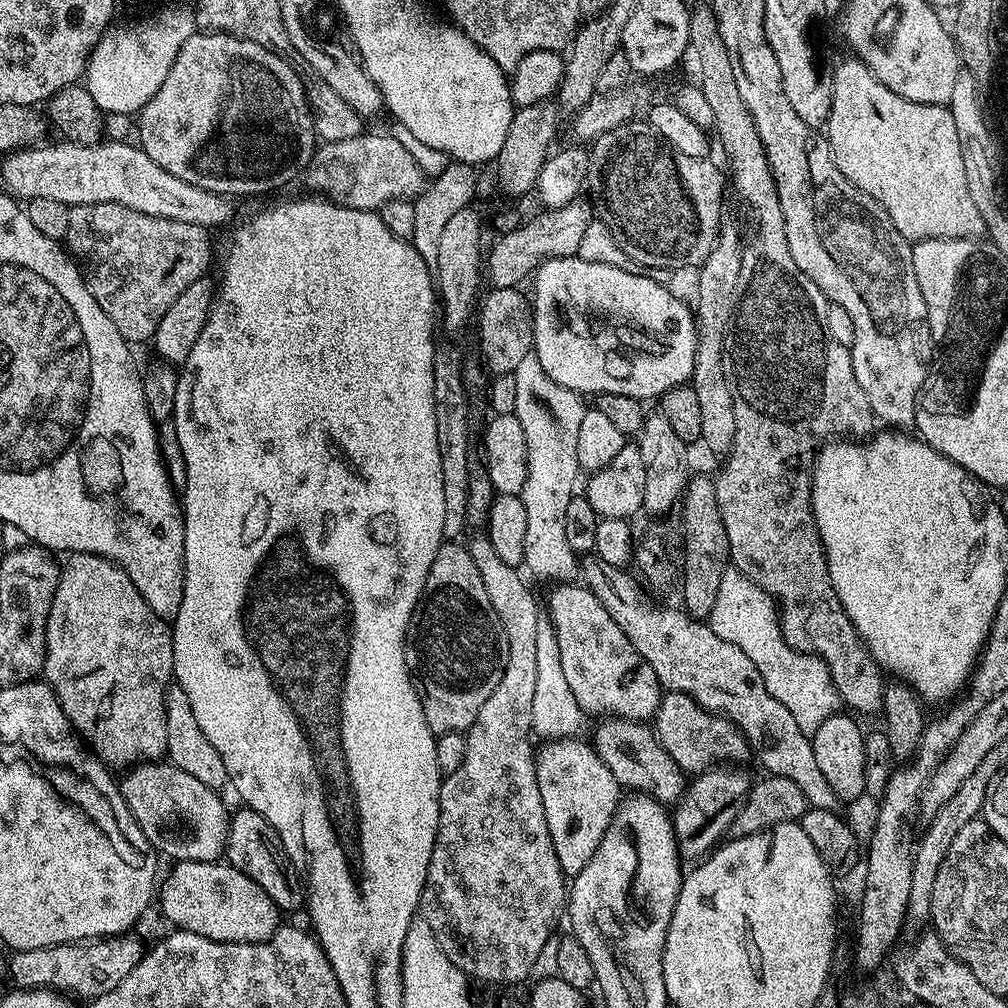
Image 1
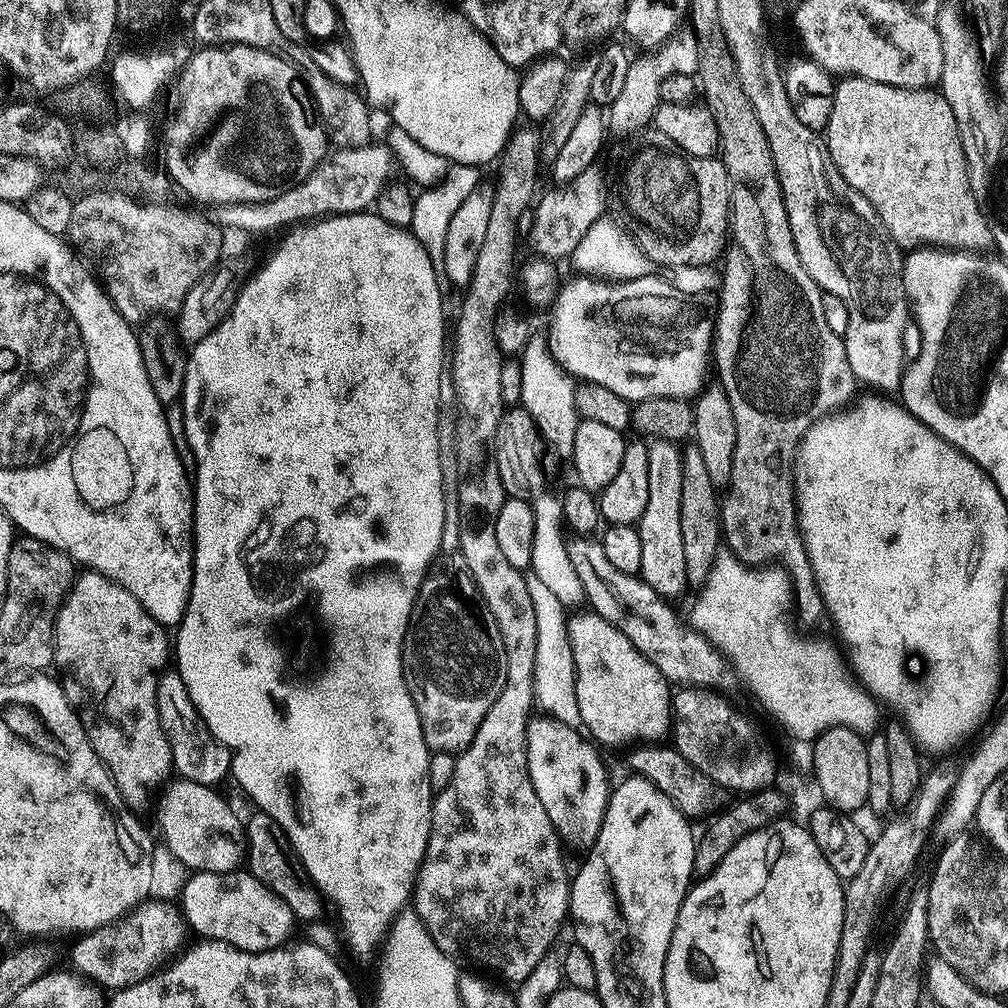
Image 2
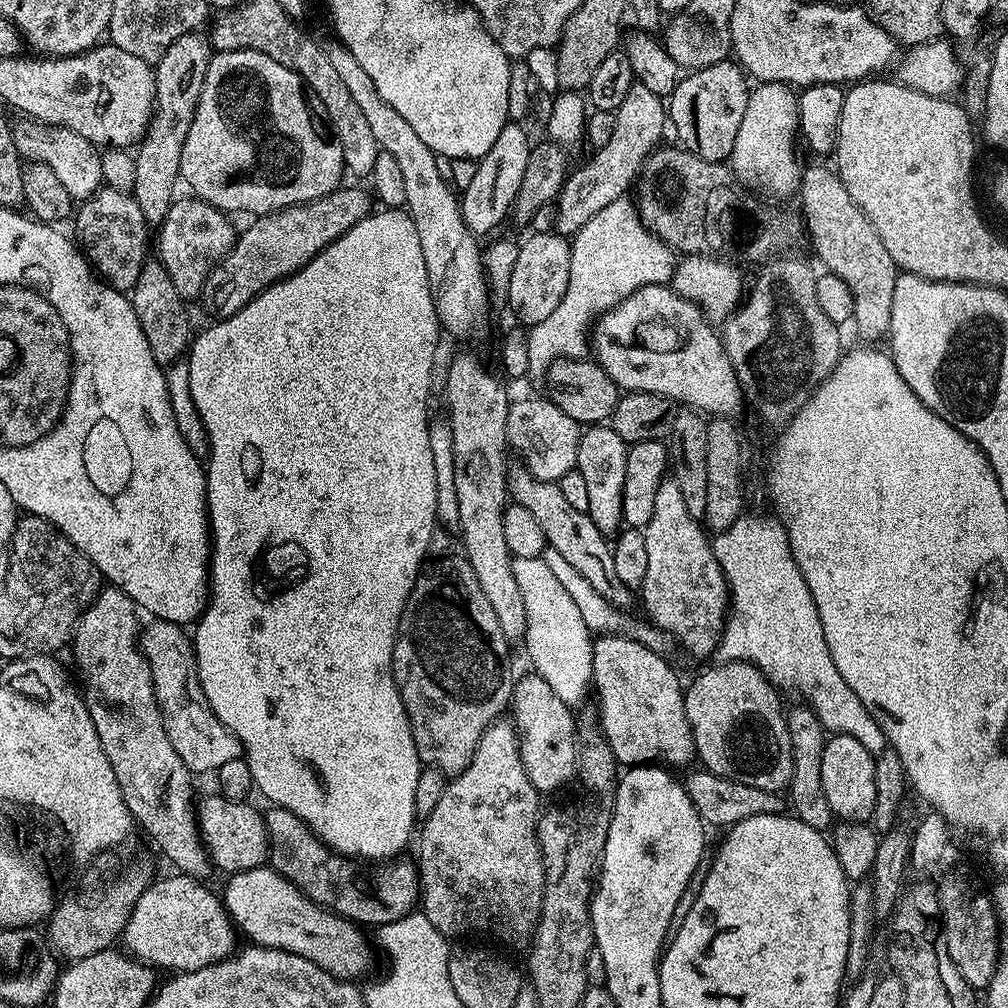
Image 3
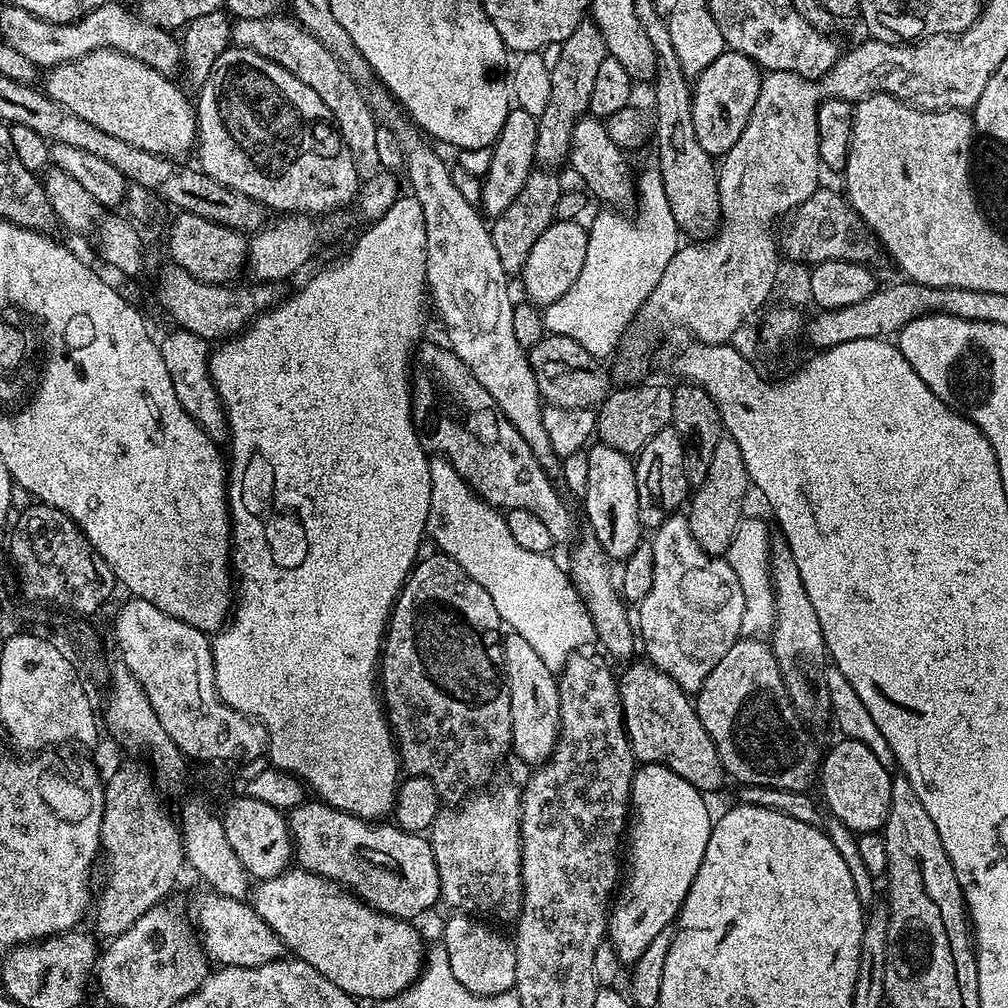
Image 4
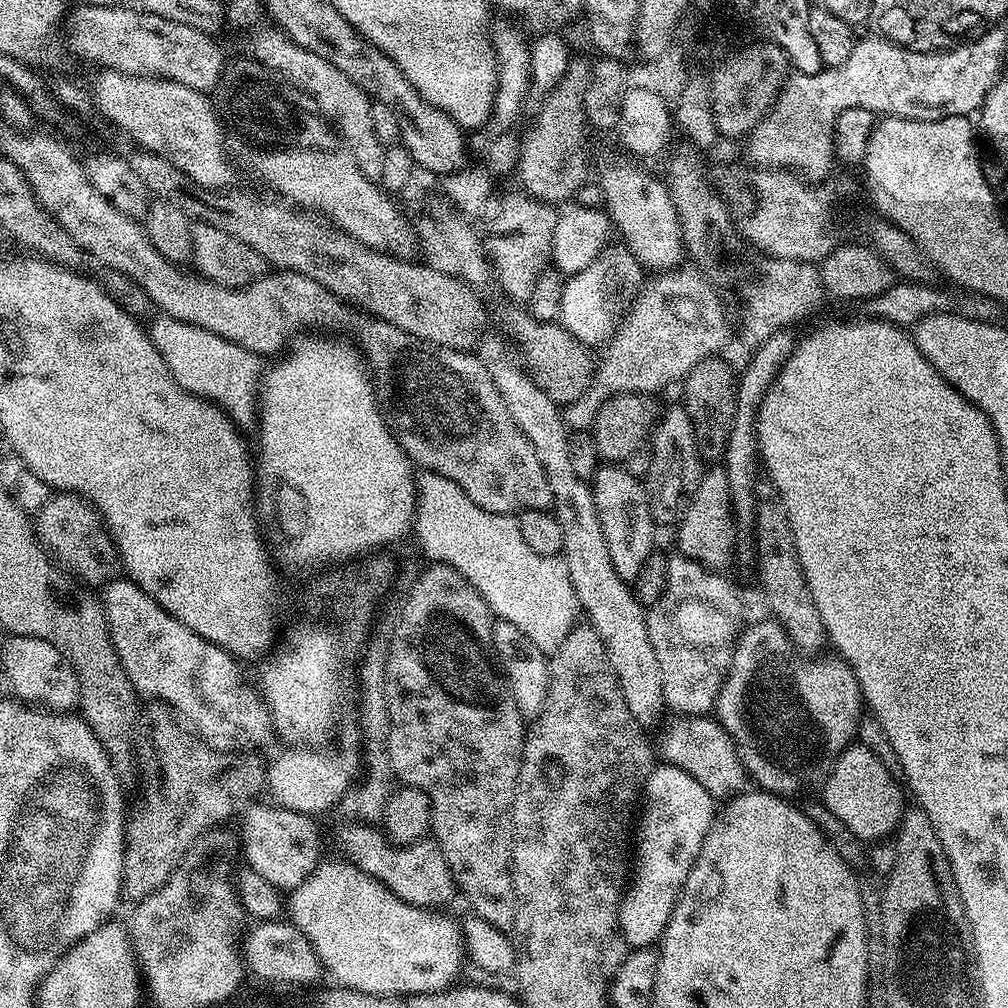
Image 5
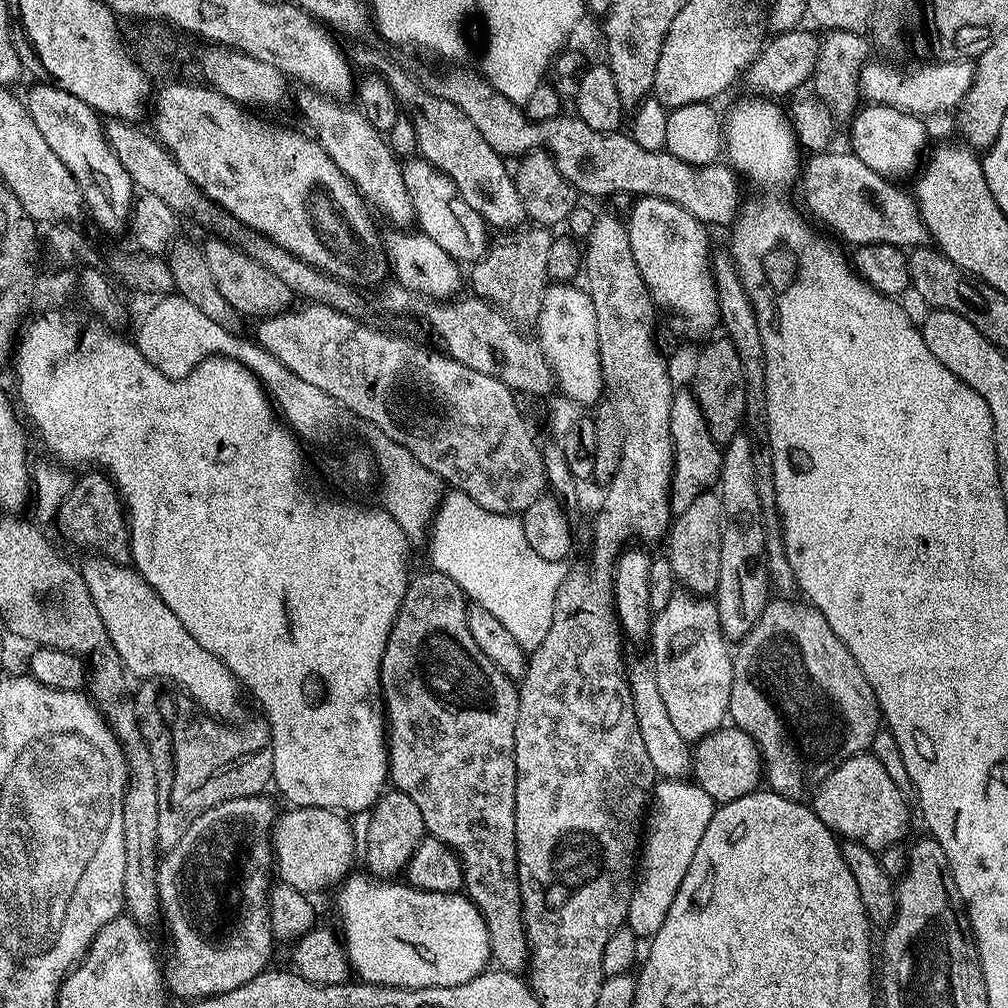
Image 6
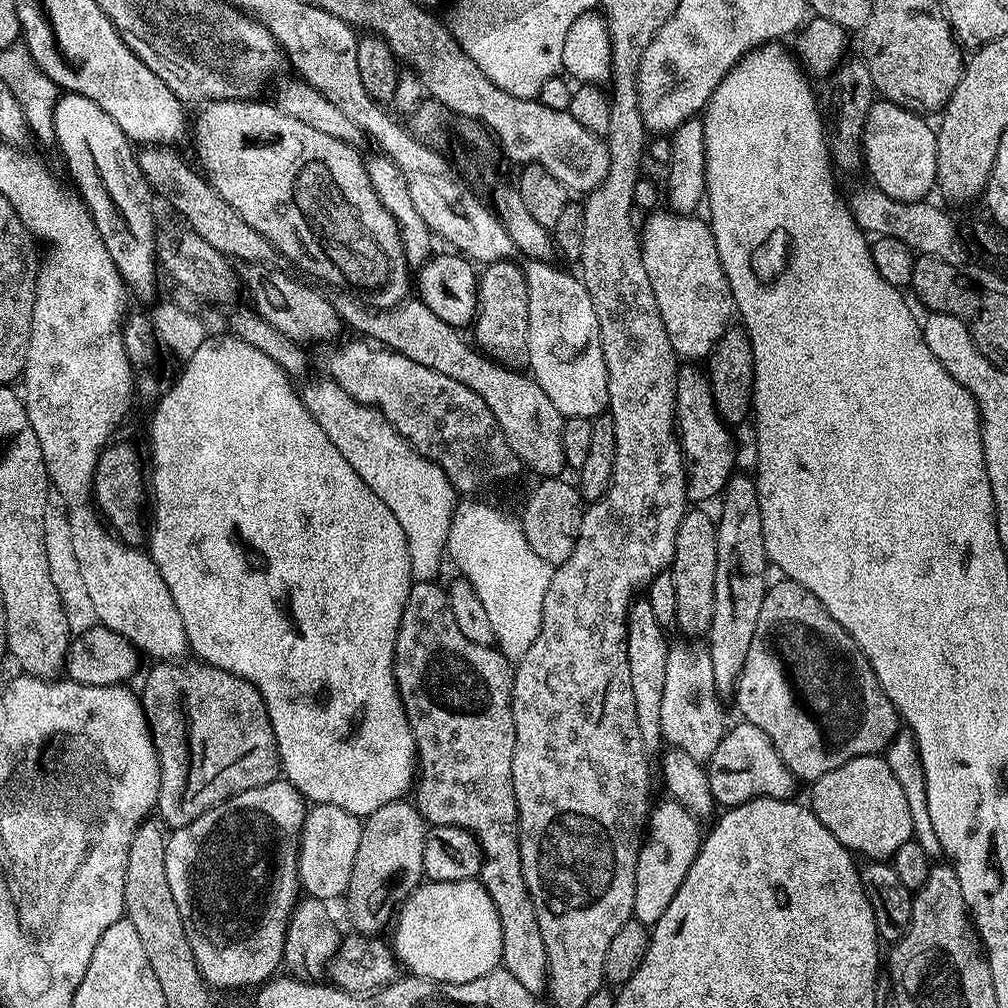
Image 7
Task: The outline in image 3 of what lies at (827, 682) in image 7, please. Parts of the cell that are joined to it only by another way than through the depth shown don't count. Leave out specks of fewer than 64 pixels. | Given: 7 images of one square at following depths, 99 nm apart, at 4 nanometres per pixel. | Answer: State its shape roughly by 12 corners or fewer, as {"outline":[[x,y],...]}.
{"outline":[[746,660],[684,688],[707,771],[779,793],[792,778],[781,693]]}

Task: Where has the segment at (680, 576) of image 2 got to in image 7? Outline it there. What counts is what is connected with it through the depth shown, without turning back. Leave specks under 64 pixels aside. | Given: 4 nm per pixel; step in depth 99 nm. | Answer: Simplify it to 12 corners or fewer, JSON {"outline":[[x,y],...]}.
{"outline":[[705,645],[666,660],[661,737],[706,762],[726,731]]}

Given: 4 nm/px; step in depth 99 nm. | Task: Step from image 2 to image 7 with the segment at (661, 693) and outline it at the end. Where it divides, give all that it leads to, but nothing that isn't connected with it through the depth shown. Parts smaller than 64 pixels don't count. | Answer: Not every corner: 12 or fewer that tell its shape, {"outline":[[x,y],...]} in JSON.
{"outline":[[737,722],[706,761],[713,801],[787,800],[794,777],[758,726]]}

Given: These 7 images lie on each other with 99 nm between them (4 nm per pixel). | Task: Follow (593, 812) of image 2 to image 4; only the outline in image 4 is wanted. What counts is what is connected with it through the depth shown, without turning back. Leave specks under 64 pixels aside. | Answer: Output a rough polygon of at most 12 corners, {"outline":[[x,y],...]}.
{"outline":[[516,632],[502,640],[512,752],[552,758],[560,738],[557,673]]}

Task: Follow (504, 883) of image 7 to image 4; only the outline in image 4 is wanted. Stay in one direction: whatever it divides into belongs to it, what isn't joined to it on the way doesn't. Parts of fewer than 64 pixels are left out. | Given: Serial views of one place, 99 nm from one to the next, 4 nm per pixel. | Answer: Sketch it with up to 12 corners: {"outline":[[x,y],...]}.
{"outline":[[413,567],[378,684],[400,763],[444,802],[512,752],[494,598]]}

